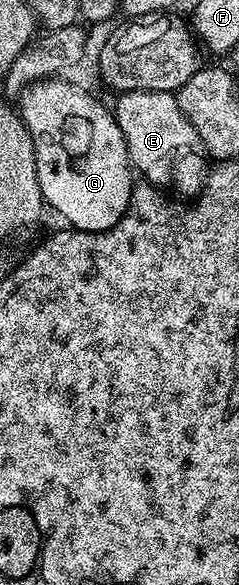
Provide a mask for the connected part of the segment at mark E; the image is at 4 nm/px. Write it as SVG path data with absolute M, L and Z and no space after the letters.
M137 90L124 92L116 100L119 101L113 104L113 115L117 126L121 126L127 156L134 171L138 175L140 172L146 183L160 190L176 192L179 196L198 197L207 180L209 157L201 138L197 138L197 130L193 130L189 118L181 114L175 93Z

